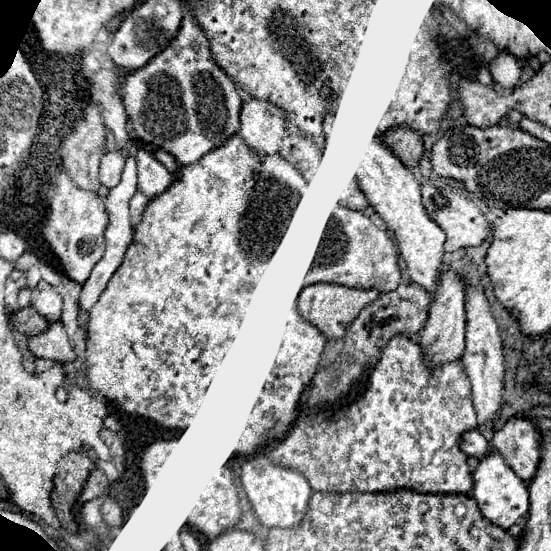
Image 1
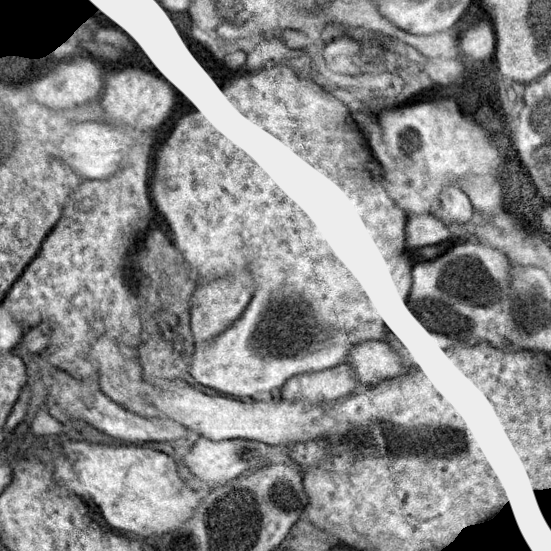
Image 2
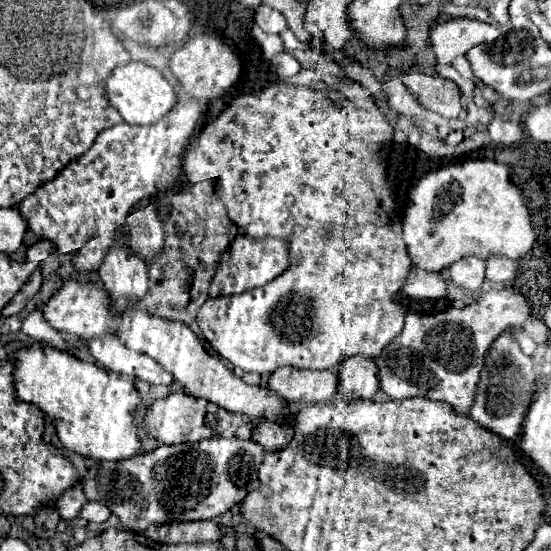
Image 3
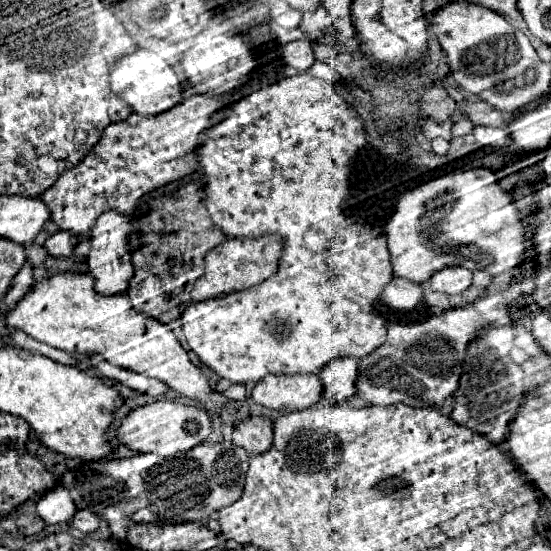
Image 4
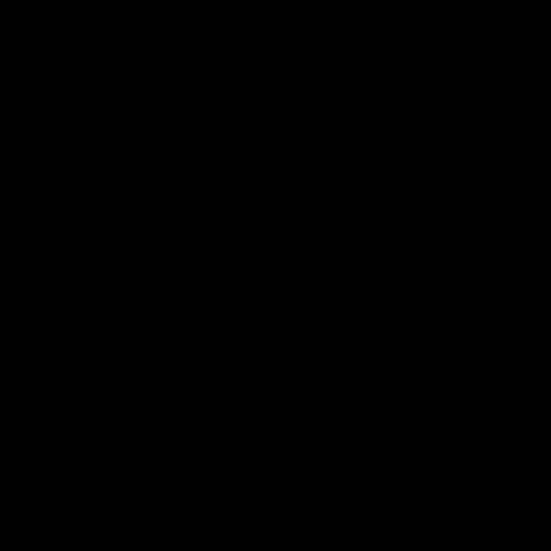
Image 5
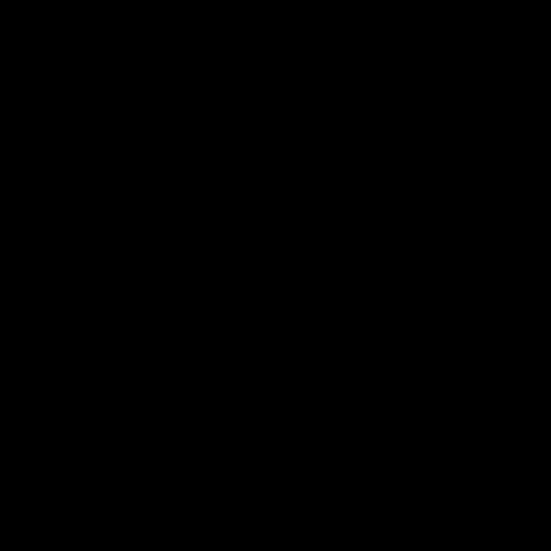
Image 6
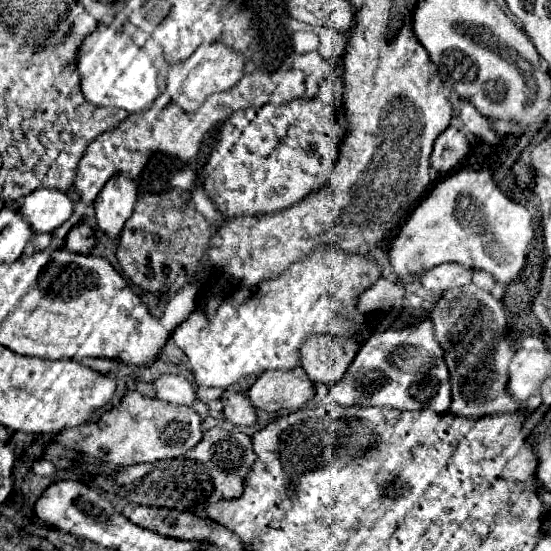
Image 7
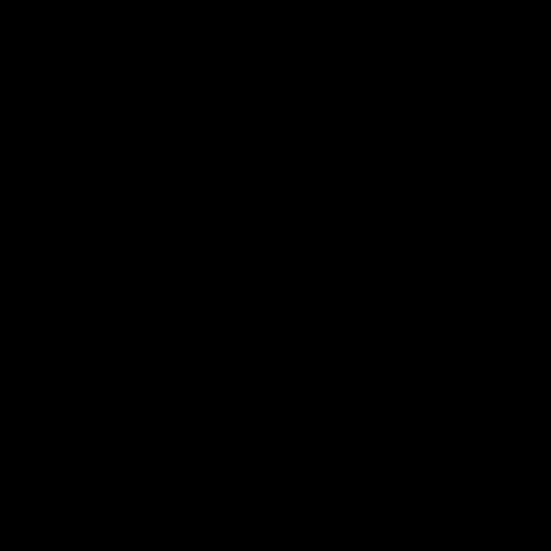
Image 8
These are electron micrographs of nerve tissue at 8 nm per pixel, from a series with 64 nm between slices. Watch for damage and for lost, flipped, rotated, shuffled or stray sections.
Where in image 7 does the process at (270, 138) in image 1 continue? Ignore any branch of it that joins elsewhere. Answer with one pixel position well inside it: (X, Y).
(326, 360)

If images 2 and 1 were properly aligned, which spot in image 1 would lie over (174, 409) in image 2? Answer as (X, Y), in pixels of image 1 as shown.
(439, 284)

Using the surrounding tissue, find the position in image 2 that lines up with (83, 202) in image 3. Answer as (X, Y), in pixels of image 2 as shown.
(70, 269)

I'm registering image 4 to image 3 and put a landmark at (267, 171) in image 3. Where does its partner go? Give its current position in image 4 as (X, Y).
(253, 178)

